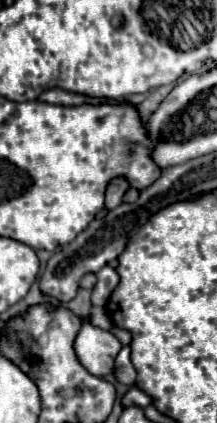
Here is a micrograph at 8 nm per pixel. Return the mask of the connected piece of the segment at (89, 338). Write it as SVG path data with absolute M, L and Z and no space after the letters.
M84 322L80 334L76 336L74 348L80 364L90 374L108 376L114 372L114 360L122 350L122 344L112 332L96 328L90 322Z

